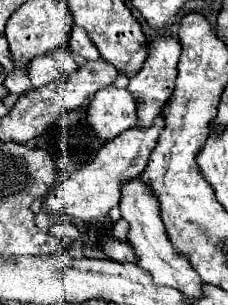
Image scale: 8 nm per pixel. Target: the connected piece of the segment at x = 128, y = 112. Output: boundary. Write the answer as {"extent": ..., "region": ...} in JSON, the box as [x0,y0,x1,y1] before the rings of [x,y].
{"extent":[88,87,136,141],"region":[[[104,87],[90,101],[88,123],[104,141],[134,127],[136,121],[136,97],[128,89]]]}

